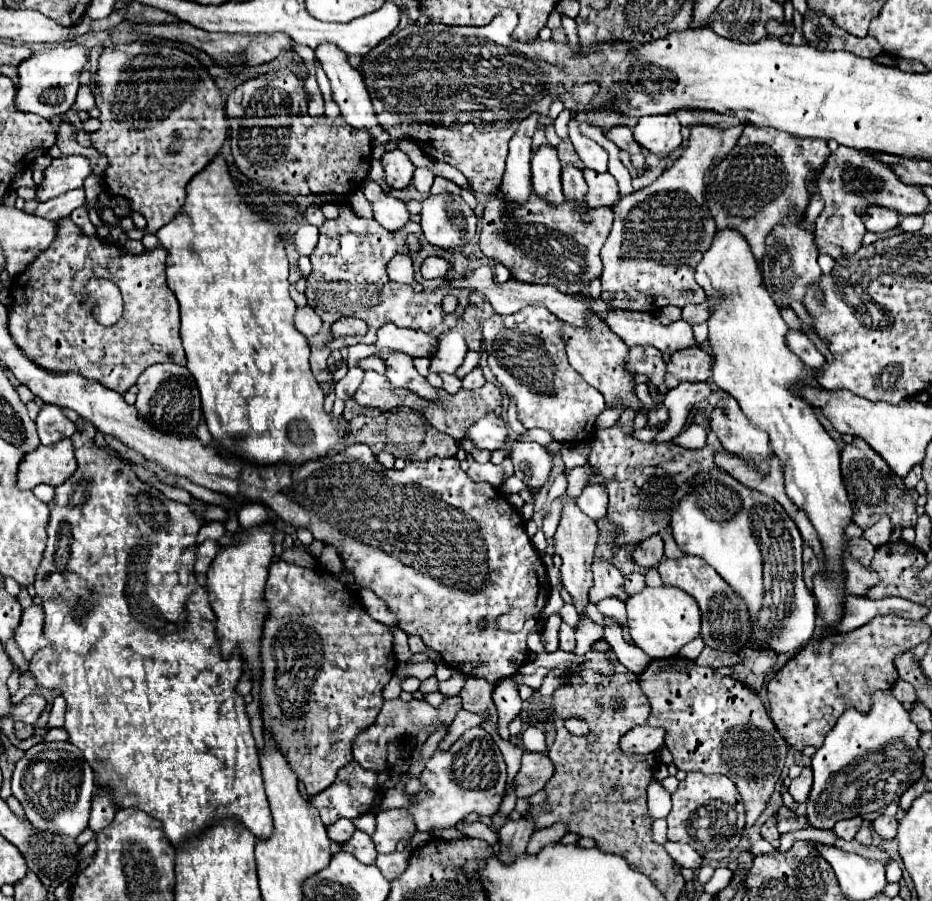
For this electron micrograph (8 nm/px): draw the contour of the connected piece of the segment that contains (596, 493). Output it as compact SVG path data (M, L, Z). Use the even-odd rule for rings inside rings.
M587 484L577 498L577 506L591 520L601 520L607 514L607 492L603 490L603 484Z

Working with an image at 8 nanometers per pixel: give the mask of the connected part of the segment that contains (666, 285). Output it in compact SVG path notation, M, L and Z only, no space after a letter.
M693 126L683 156L651 186L623 196L619 204L613 206L615 222L601 248L601 298L605 302L629 312L653 314L665 306L683 308L705 300L705 292L695 282L695 266L717 232L705 204L705 174L733 150L743 128L745 126L733 126L721 130L713 126Z

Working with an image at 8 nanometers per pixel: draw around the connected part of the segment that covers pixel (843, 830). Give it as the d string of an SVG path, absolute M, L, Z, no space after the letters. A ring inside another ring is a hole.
M855 816L855 818L851 818L851 820L841 820L841 822L837 822L835 828L833 828L833 832L835 832L839 838L843 838L843 840L853 840L853 836L855 836L857 830L861 828L861 824L863 824L863 818L861 818L861 816Z

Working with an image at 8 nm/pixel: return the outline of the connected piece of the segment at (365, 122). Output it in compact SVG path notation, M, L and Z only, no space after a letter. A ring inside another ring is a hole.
M319 44L319 48L315 48L315 56L317 60L321 62L321 68L325 70L329 82L331 82L331 90L333 90L333 100L339 104L341 108L341 116L345 118L345 122L353 128L361 128L361 130L367 130L371 134L371 140L373 140L373 146L381 146L381 144L387 144L391 142L393 138L383 130L383 126L379 124L377 116L375 116L375 110L373 110L373 104L371 104L371 98L369 98L369 92L365 88L365 82L363 82L363 76L359 70L355 70L349 62L347 62L347 54L343 54L343 50L339 50L337 46L333 44Z

